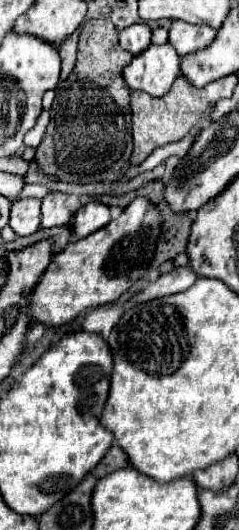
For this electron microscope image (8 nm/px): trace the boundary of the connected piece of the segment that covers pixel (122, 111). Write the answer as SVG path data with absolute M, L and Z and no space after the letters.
M92 19L84 23L78 43L78 59L74 71L66 81L60 81L56 87L56 99L50 109L50 123L46 127L44 139L36 149L36 163L48 175L54 175L58 181L66 183L114 183L126 175L130 167L130 89L122 81L122 67L130 63L132 53L124 51L118 43L118 31L110 21Z

